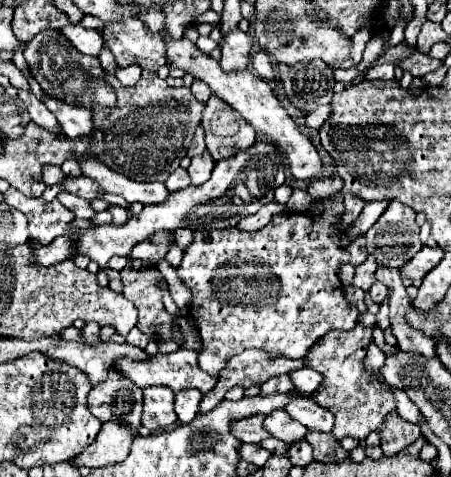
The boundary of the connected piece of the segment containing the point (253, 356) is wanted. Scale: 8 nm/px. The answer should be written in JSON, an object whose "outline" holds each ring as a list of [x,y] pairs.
{"outline":[[[246,349],[244,353],[238,353],[236,357],[232,357],[228,365],[220,371],[216,389],[212,389],[208,397],[202,397],[200,413],[208,413],[210,409],[214,409],[224,399],[226,391],[232,389],[234,385],[240,385],[246,389],[246,387],[268,381],[268,377],[292,373],[302,367],[306,367],[304,357],[288,359],[288,357],[280,357],[260,349]]]}

